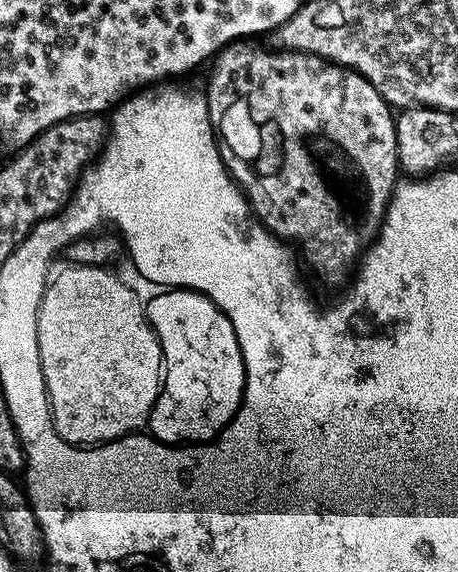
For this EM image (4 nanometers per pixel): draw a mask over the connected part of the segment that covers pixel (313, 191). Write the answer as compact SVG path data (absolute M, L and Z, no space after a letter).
M250 40L231 42L223 50L218 51L209 67L211 68L210 87L204 90L204 97L210 113L210 122L214 125L214 133L228 154L230 149L230 154L234 157L230 158L229 154L229 157L225 159L226 168L230 172L230 177L242 187L242 192L255 218L275 238L285 240L295 247L298 245L302 249L301 261L303 263L306 261L314 269L315 276L324 285L345 287L346 277L349 274L351 277L355 273L356 263L370 249L371 242L378 237L378 231L382 229L382 221L386 219L386 207L390 205L394 187L400 178L398 141L394 127L395 115L392 113L392 107L380 96L380 92L376 92L376 88L372 88L372 84L368 84L368 80L354 70L333 65L314 54L300 54L297 50L284 49L279 49L278 54L273 54L270 50L257 50L254 44Z

